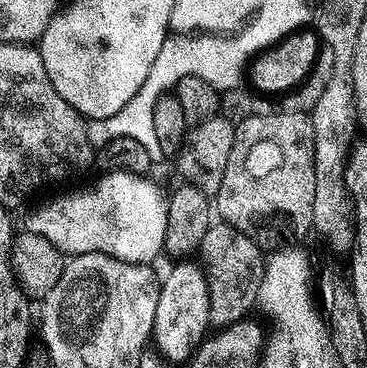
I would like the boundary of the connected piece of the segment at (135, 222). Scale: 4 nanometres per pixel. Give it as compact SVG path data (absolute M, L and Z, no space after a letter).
M105 173L94 185L89 185L86 189L65 193L62 197L39 206L26 219L24 228L35 235L43 235L47 243L51 243L66 255L102 253L136 265L153 263L164 248L167 231L167 199L163 193L161 195L161 189L155 182L147 180L149 179L138 177L136 174Z

